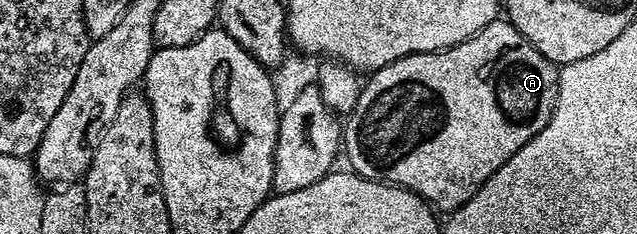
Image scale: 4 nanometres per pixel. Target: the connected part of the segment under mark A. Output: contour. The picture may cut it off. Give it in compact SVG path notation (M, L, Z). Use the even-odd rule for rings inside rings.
M497 19L493 23L489 23L489 27L485 27L477 35L448 49L438 49L435 53L405 55L385 67L374 70L368 76L371 78L368 81L366 78L365 84L360 88L355 109L346 118L345 132L341 137L345 157L347 153L347 161L351 164L348 166L359 176L370 181L385 181L388 185L399 185L402 189L413 191L436 211L460 209L466 201L473 199L473 195L479 188L506 161L513 159L513 155L517 155L517 151L521 151L521 147L525 147L525 143L529 143L529 139L533 139L533 135L537 135L537 131L541 131L541 127L545 127L545 123L549 123L557 103L559 70L560 66L545 59L545 55L541 55L541 51L537 51L537 47L533 47L533 43L529 43L529 39L525 39L521 35L521 31L517 31L517 27L513 27L506 19Z

